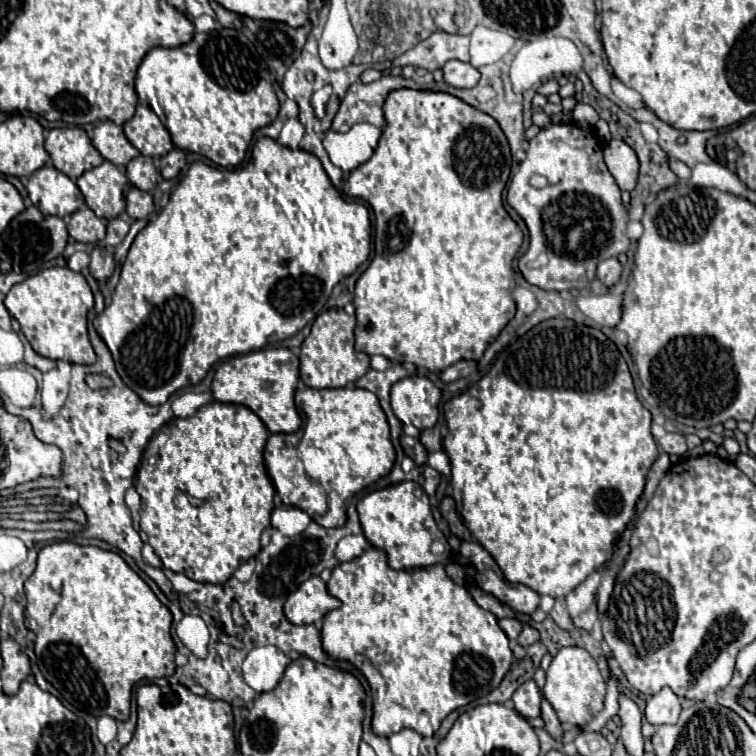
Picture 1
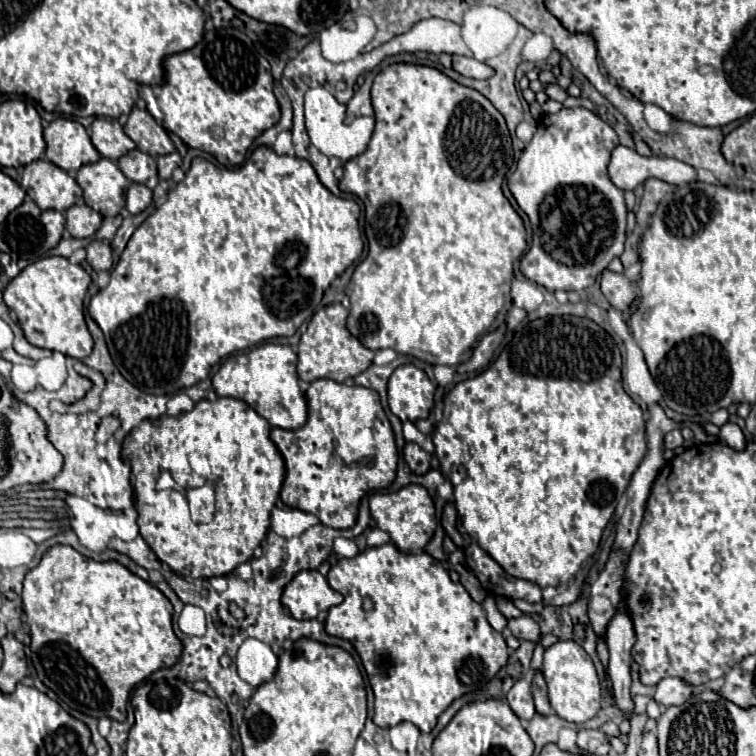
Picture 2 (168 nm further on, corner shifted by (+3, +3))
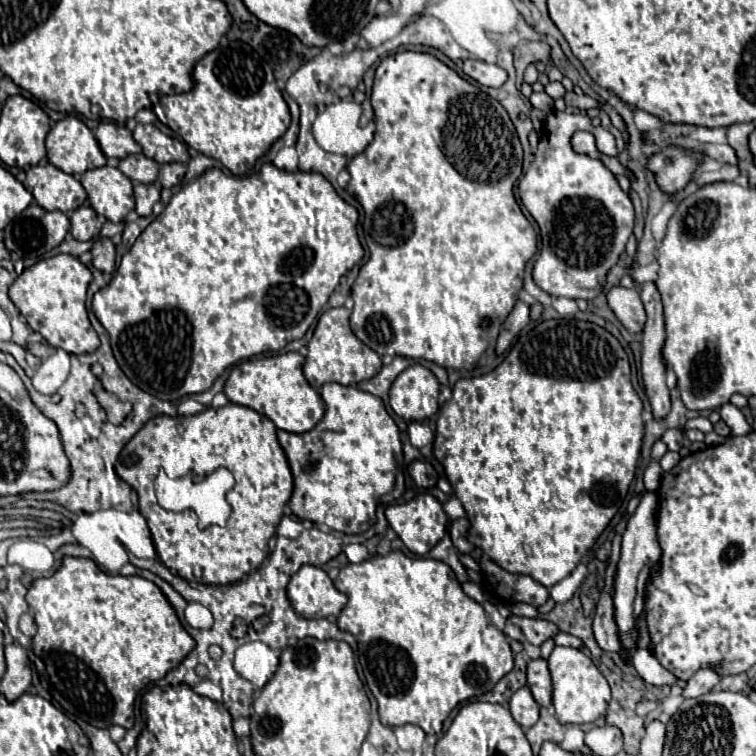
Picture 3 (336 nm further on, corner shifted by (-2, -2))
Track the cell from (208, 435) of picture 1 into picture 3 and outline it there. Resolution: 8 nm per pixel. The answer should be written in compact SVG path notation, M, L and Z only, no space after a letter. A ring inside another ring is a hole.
M229 403L219 409L209 407L193 417L153 417L123 447L115 471L137 491L139 513L147 519L157 555L167 569L175 569L187 581L207 585L237 583L251 569L259 569L293 491L293 475L275 433L277 427L269 417L259 415L251 407ZM159 461L177 461L177 471L193 471L197 479L203 479L219 467L229 469L237 483L227 493L227 501L233 507L227 525L199 529L193 511L173 513L163 509L153 491Z

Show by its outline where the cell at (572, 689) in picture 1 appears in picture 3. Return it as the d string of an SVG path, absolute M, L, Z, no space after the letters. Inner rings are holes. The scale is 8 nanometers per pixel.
M555 647L547 661L553 679L553 707L559 723L593 723L605 715L611 691L607 679L595 667L591 657L573 647Z

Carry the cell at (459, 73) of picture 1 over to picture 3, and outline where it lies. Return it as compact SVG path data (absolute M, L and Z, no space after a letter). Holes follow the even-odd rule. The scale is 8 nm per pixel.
M467 59L463 63L463 71L465 71L465 75L469 75L471 79L475 79L477 83L481 83L485 87L501 87L507 81L505 69L501 69L499 65L485 63L485 61Z

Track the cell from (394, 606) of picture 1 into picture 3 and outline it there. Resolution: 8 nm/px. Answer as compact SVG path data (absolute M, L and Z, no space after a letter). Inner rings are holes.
M391 551L387 555L377 555L377 557L371 557L371 559L363 561L363 563L357 563L357 565L349 563L347 567L341 569L341 573L339 573L337 581L335 581L335 587L349 597L347 605L339 613L337 625L339 625L339 629L349 631L349 633L353 633L357 637L357 643L359 643L359 663L363 667L365 679L367 679L367 687L371 689L371 693L375 695L375 699L379 703L379 717L381 717L381 723L383 725L399 727L399 725L405 725L405 723L413 723L413 725L419 725L427 735L437 735L437 733L441 733L443 721L449 717L449 713L451 713L453 707L457 707L465 699L479 697L479 695L491 691L495 687L495 683L503 675L507 675L514 667L514 654L511 653L511 647L507 643L505 633L501 633L489 621L489 615L485 613L485 609L475 599L471 599L471 597L467 597L463 593L461 583L457 581L453 569L449 565L445 565L443 561L425 559L425 557L407 557L401 551Z

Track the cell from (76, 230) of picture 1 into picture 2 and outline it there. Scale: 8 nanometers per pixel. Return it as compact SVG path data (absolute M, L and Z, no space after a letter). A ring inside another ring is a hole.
M76 204L66 210L66 230L74 238L90 238L98 232L102 224L102 214L86 204Z

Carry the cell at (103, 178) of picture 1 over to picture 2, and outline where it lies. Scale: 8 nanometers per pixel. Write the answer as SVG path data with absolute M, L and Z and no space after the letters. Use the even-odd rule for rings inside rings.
M108 158L82 166L76 182L84 190L84 202L102 216L116 216L124 208L130 180Z

